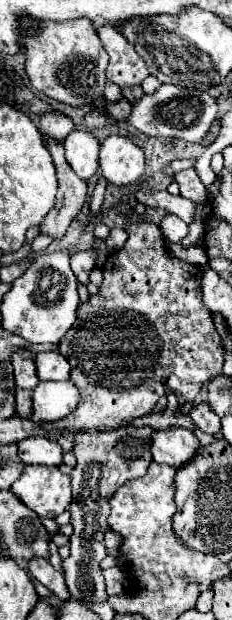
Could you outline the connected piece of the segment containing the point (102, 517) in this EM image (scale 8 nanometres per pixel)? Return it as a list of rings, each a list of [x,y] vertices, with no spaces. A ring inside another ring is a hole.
[[[150,426],[144,428],[120,428],[112,432],[80,432],[74,436],[74,456],[78,460],[72,470],[72,492],[74,500],[68,508],[70,524],[74,526],[74,534],[70,536],[70,556],[62,562],[64,578],[72,600],[90,604],[108,600],[104,578],[100,574],[100,560],[106,556],[104,534],[108,532],[108,514],[110,514],[110,496],[124,482],[132,478],[140,478],[146,474],[152,462],[152,434],[156,430]]]

